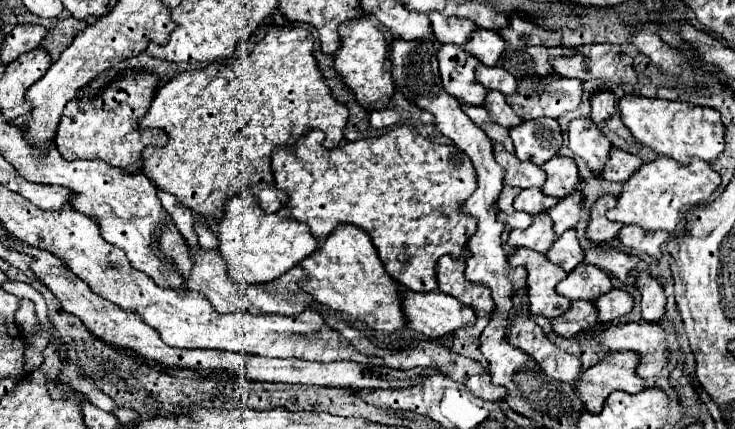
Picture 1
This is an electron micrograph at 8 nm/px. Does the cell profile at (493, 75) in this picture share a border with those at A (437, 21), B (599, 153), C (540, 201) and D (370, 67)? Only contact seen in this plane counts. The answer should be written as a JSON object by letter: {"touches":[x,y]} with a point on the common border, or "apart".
{"A":"apart","B":"apart","C":"apart","D":"apart"}

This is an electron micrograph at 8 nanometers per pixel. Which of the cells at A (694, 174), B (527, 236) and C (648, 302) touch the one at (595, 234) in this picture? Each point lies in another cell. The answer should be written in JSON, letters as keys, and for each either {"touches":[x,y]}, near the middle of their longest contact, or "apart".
{"A":{"touches":[610,219]},"B":"apart","C":"apart"}

